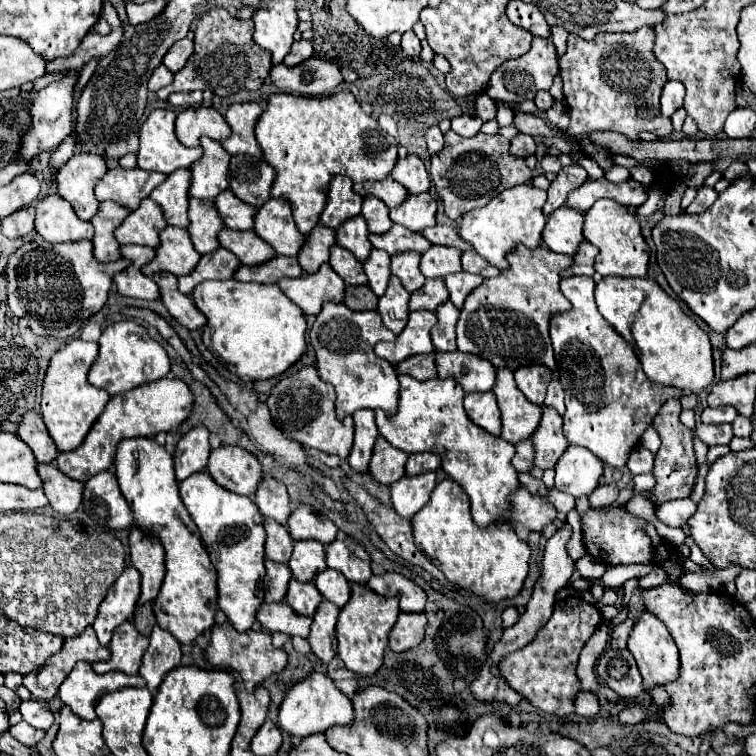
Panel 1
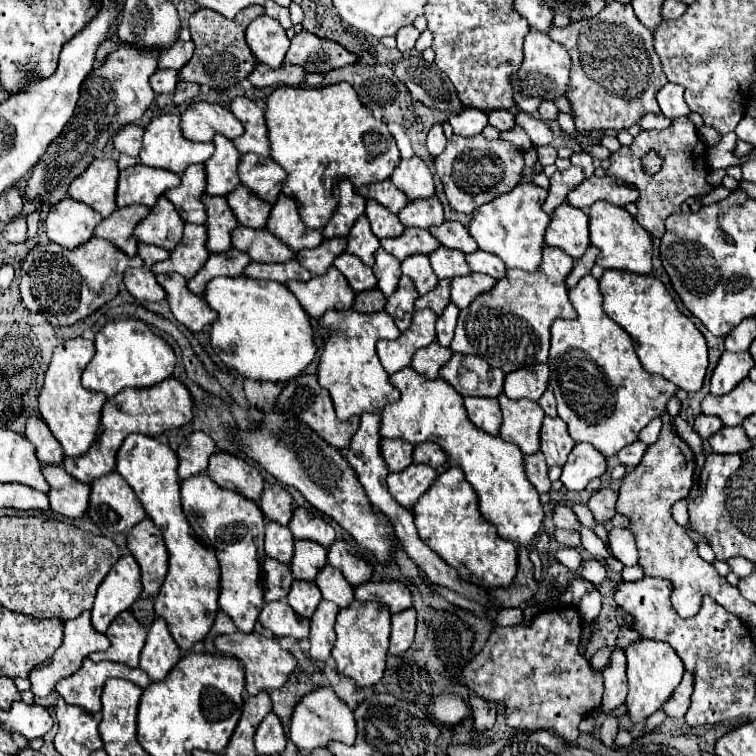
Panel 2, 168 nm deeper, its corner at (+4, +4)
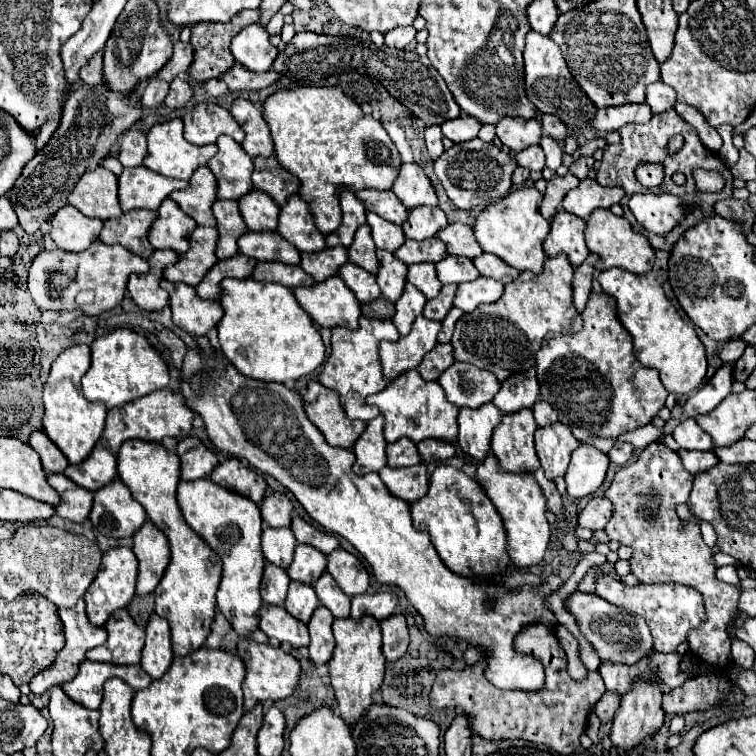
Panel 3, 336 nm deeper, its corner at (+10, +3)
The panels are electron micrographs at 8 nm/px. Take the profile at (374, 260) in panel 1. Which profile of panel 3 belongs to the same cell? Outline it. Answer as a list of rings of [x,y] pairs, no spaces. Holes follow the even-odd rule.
[[[377,251],[379,259],[379,273],[377,273],[377,283],[381,287],[383,297],[389,301],[397,301],[403,293],[403,285],[407,281],[407,265],[401,263],[399,259],[393,257],[389,251]]]

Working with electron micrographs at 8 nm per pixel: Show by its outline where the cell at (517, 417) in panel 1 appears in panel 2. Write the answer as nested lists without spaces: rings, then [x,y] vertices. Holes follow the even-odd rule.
[[[501,398],[501,412],[503,412],[503,424],[499,430],[499,436],[505,442],[513,442],[521,448],[521,452],[535,454],[539,452],[539,430],[543,420],[543,410],[539,410],[537,402],[521,400],[511,402],[509,398]]]

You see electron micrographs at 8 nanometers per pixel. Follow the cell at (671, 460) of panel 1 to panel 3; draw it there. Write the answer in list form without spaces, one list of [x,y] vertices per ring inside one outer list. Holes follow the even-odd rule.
[[[661,441],[649,443],[633,463],[615,473],[611,487],[605,491],[605,497],[613,503],[613,517],[609,519],[605,533],[611,541],[619,541],[633,549],[629,565],[631,573],[641,583],[683,583],[695,587],[703,595],[707,621],[689,633],[689,649],[703,661],[715,667],[725,667],[731,661],[729,635],[725,629],[733,617],[741,615],[737,607],[739,589],[717,581],[717,567],[711,561],[713,551],[703,543],[697,523],[693,523],[693,531],[679,531],[681,521],[675,513],[675,505],[687,503],[691,485],[693,475],[687,473],[679,455]]]

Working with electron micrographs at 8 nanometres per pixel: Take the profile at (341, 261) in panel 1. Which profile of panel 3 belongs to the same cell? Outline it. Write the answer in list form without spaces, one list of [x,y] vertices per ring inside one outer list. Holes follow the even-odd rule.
[[[345,263],[339,267],[339,277],[345,281],[345,285],[355,293],[355,297],[361,303],[373,301],[381,295],[379,285],[375,281],[373,275],[369,275],[365,269],[353,265],[353,263]]]

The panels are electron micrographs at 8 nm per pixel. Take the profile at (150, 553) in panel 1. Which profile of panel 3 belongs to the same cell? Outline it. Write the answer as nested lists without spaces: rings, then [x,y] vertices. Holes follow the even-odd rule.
[[[147,519],[143,527],[133,535],[133,553],[139,559],[137,593],[149,595],[161,581],[169,563],[169,541],[167,537]]]

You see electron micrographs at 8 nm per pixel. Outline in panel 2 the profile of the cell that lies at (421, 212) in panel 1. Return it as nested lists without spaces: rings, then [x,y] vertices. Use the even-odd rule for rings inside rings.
[[[429,198],[429,200],[419,200],[419,202],[409,202],[401,212],[399,220],[405,228],[431,228],[431,226],[441,226],[443,224],[443,206],[439,198]]]

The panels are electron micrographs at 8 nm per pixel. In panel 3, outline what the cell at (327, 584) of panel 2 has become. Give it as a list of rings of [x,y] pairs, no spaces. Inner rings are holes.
[[[327,571],[317,579],[317,583],[315,583],[315,593],[317,593],[321,605],[325,605],[325,607],[333,613],[333,617],[349,617],[351,599],[349,599],[349,595],[345,595],[345,593],[337,587],[335,579],[333,579]]]

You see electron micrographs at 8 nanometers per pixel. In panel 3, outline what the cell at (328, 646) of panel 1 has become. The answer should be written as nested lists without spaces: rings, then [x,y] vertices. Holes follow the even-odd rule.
[[[317,607],[315,613],[311,615],[309,621],[309,635],[311,635],[311,643],[309,643],[309,657],[315,665],[327,663],[333,655],[335,649],[335,639],[331,633],[331,623],[333,623],[333,615],[329,615],[327,607]]]

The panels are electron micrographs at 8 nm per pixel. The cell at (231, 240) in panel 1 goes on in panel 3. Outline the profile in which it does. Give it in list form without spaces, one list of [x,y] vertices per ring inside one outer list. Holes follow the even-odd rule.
[[[245,231],[241,239],[237,239],[239,251],[257,259],[257,261],[281,261],[287,265],[299,265],[299,251],[287,243],[277,231]]]

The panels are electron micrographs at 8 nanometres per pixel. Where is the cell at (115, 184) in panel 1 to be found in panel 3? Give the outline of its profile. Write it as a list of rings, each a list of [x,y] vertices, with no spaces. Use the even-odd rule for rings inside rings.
[[[147,167],[123,169],[119,177],[119,203],[123,211],[151,209],[157,211],[161,201],[177,189],[185,189],[187,181],[165,179]]]

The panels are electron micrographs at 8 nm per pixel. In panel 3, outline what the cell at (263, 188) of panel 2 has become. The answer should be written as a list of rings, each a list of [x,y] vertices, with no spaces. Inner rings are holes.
[[[255,157],[253,159],[253,187],[259,191],[265,191],[269,197],[273,197],[273,201],[281,207],[289,195],[297,193],[297,179],[285,171],[275,157]]]

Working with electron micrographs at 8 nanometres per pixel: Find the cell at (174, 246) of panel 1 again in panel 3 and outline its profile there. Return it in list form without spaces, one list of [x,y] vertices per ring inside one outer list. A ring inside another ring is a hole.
[[[195,227],[189,251],[179,257],[177,263],[169,265],[163,275],[167,281],[177,283],[183,281],[187,285],[197,285],[203,275],[217,263],[215,257],[215,243],[217,243],[217,229],[215,227]]]

